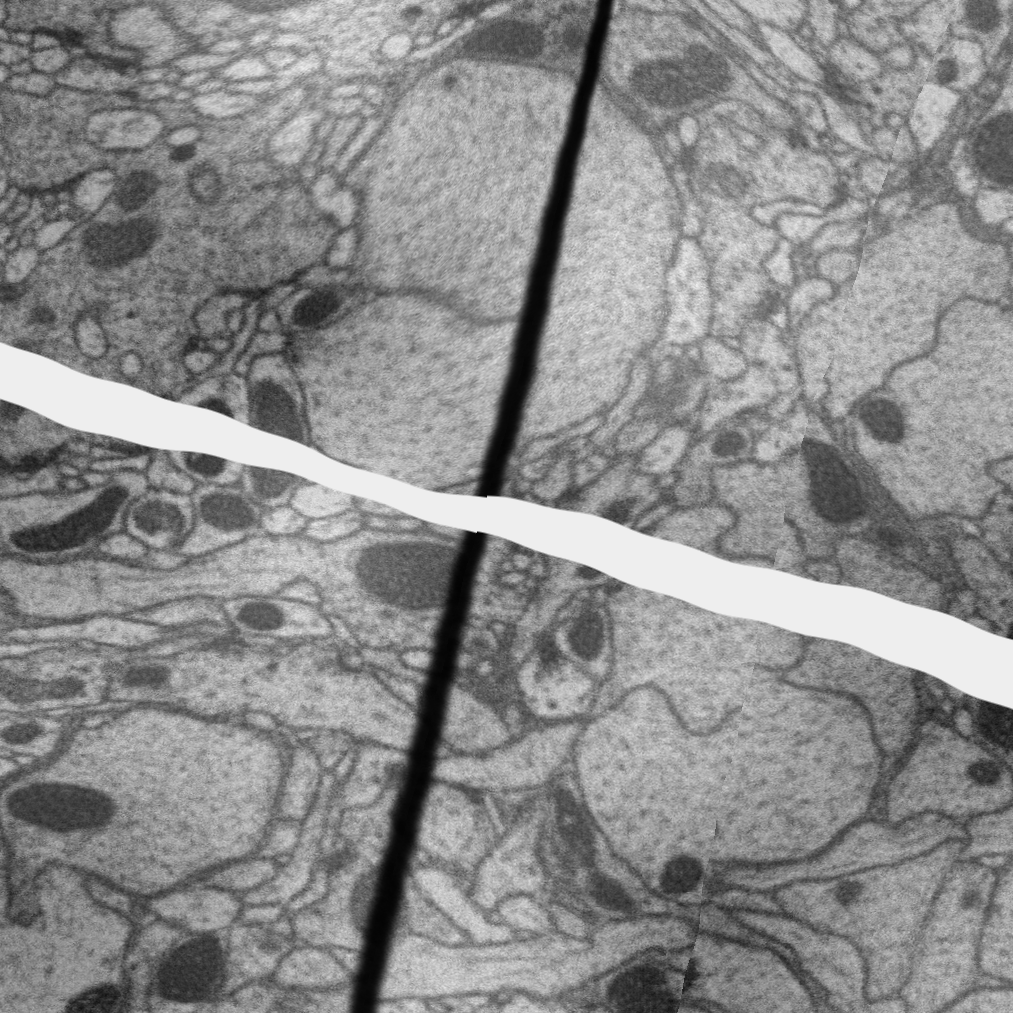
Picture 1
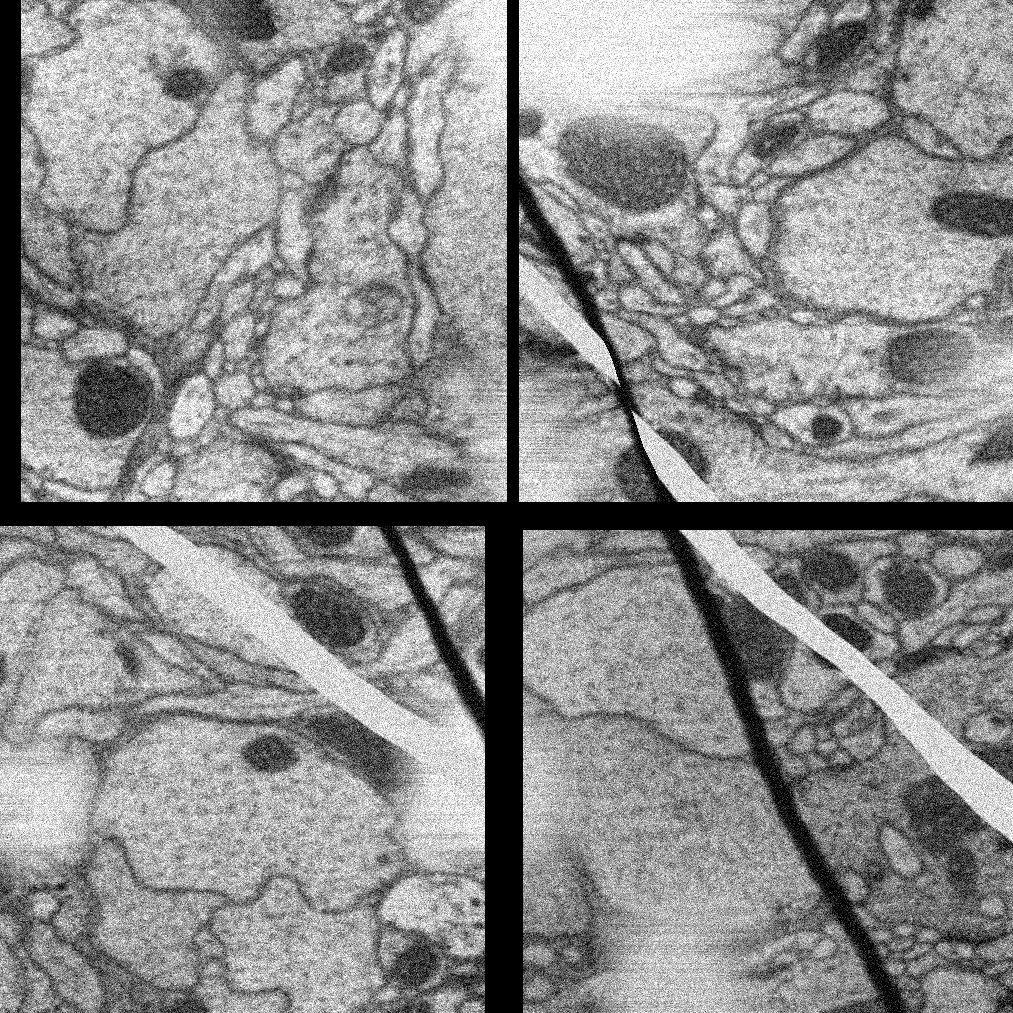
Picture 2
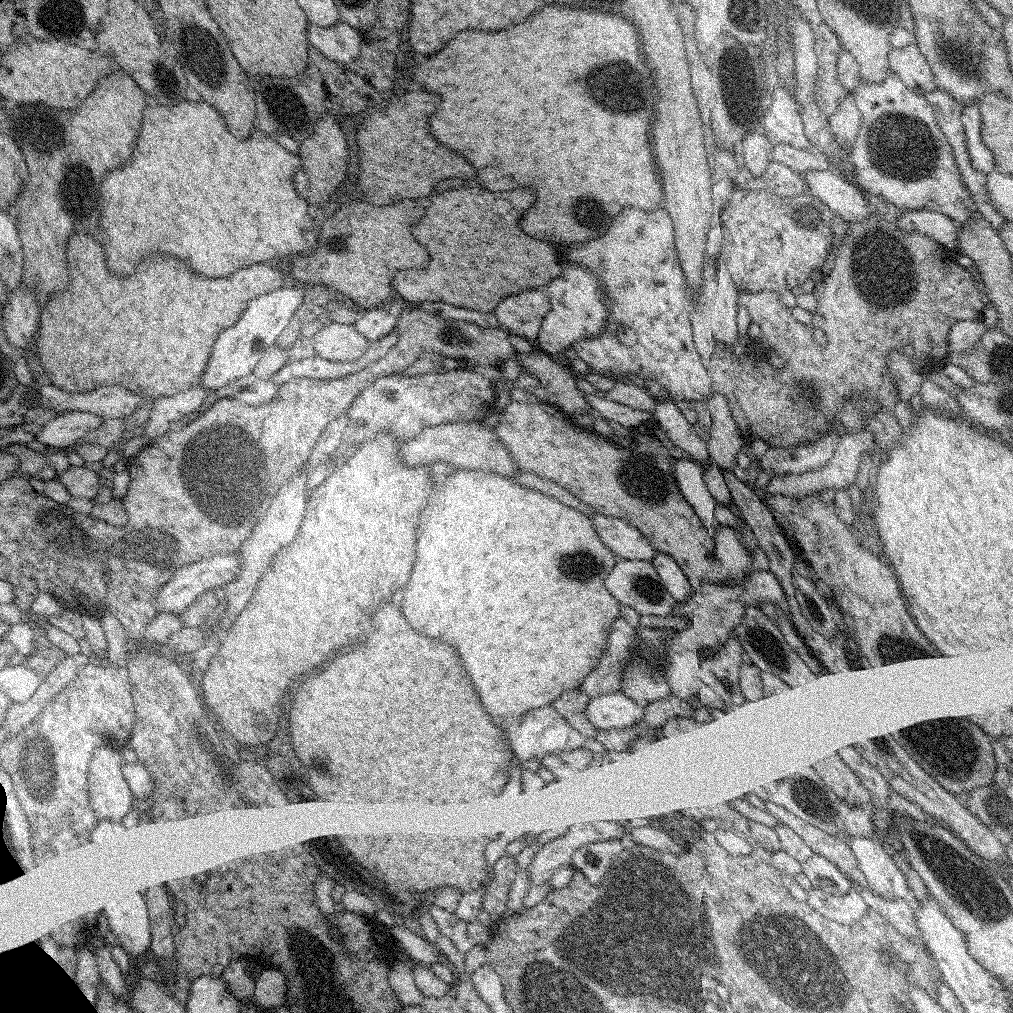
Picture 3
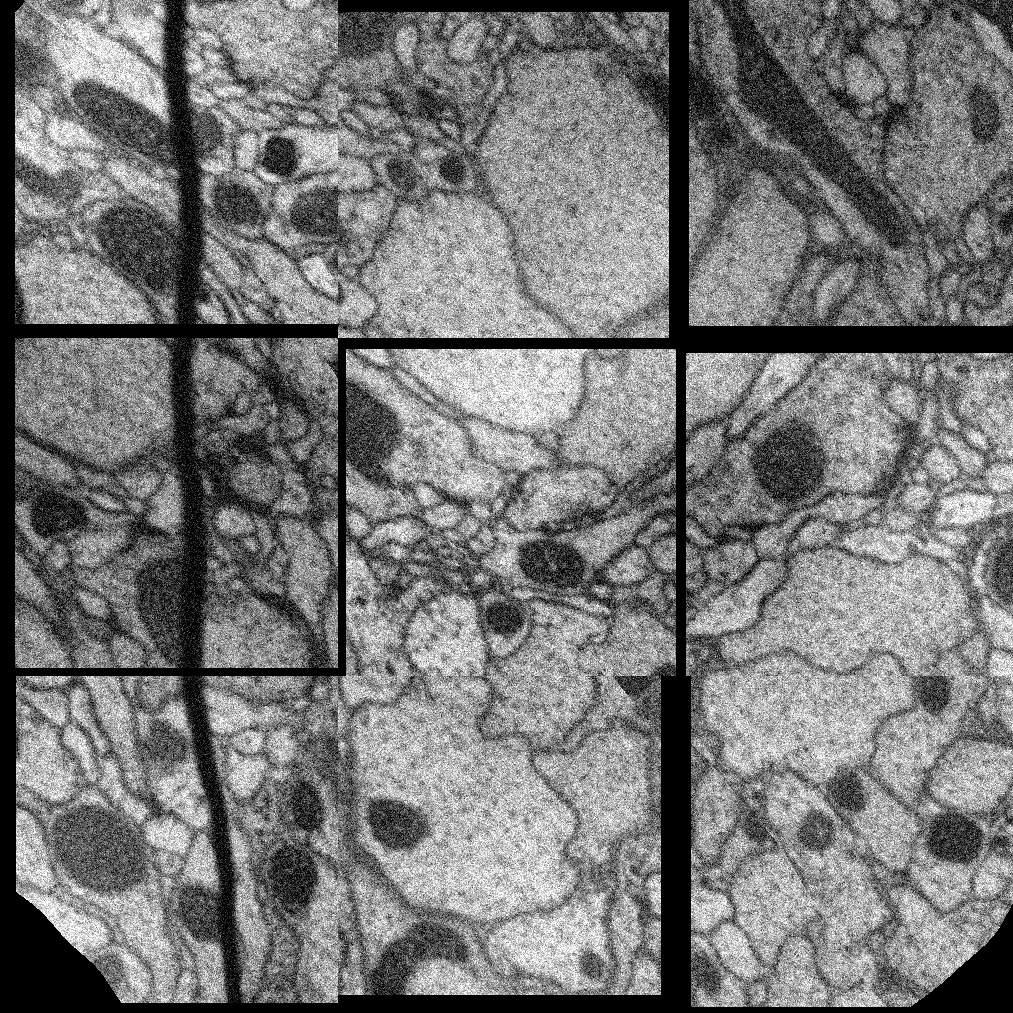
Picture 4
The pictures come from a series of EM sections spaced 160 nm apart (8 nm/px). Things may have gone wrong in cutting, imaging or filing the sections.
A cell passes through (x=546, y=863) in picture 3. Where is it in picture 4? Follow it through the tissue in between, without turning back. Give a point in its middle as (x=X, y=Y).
(x=463, y=47)

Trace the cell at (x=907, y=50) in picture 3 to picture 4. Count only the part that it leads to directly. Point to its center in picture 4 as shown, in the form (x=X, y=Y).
(x=165, y=832)

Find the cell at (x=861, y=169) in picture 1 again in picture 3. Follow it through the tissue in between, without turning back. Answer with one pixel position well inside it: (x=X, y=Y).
(x=82, y=481)

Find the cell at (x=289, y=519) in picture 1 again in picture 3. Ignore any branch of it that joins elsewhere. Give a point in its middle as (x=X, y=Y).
(x=679, y=587)

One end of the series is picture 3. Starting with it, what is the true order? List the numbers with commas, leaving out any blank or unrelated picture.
3, 4, 2, 1

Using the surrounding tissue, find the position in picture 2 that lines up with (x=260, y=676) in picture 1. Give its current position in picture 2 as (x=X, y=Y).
(x=816, y=360)

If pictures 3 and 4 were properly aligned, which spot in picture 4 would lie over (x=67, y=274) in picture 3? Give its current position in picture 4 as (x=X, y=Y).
(x=943, y=653)

